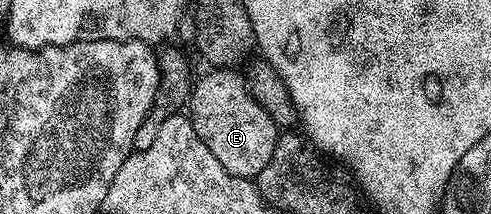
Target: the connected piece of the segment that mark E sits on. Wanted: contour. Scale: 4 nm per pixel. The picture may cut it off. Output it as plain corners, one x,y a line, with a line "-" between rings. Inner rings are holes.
213,67
196,78
193,94
189,97
187,116
192,121
199,139
211,147
211,155
223,163
231,175
256,179
259,171
267,167
271,151
279,136
276,123
255,103
245,85
244,76
233,67

